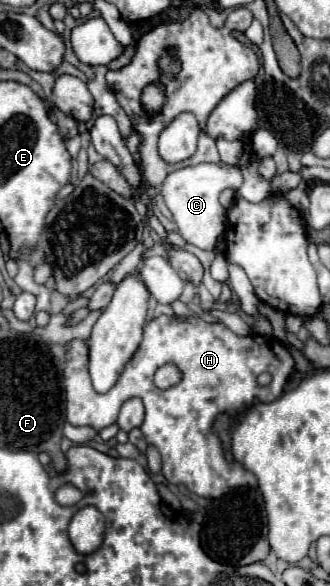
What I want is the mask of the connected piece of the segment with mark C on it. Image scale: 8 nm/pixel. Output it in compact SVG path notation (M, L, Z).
M221 161L201 163L201 165L181 169L181 183L163 183L161 195L165 199L165 205L173 213L173 219L183 239L199 249L215 251L217 241L225 231L225 221L227 221L227 211L219 203L219 195L223 189L237 191L241 185L243 185L243 173L239 165L227 165Z

